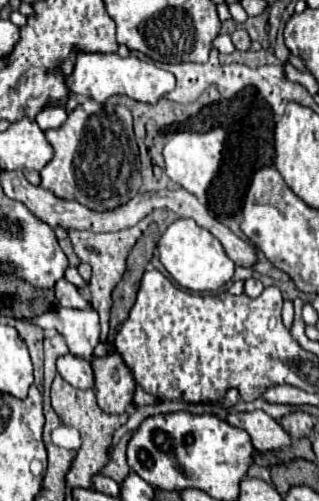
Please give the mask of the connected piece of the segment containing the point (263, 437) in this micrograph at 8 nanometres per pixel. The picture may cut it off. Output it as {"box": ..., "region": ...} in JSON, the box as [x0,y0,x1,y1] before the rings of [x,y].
{"box":[226,410,290,452],"region":[[[264,410],[230,412],[226,422],[230,426],[246,430],[252,440],[252,446],[260,452],[266,452],[266,450],[276,452],[290,444],[290,434],[274,418],[270,418]]]}

